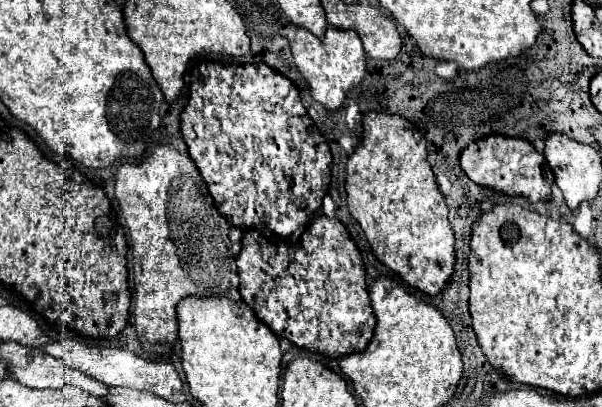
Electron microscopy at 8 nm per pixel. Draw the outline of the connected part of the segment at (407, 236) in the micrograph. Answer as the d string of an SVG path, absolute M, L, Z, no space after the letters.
M372 112L364 118L364 138L354 154L348 156L346 164L346 194L348 194L348 210L352 218L362 226L374 256L386 264L394 274L398 274L408 286L426 292L432 296L434 292L442 292L456 266L456 238L454 230L448 222L448 208L444 196L434 180L432 166L428 164L426 142L422 134L406 122L402 116L378 114Z

